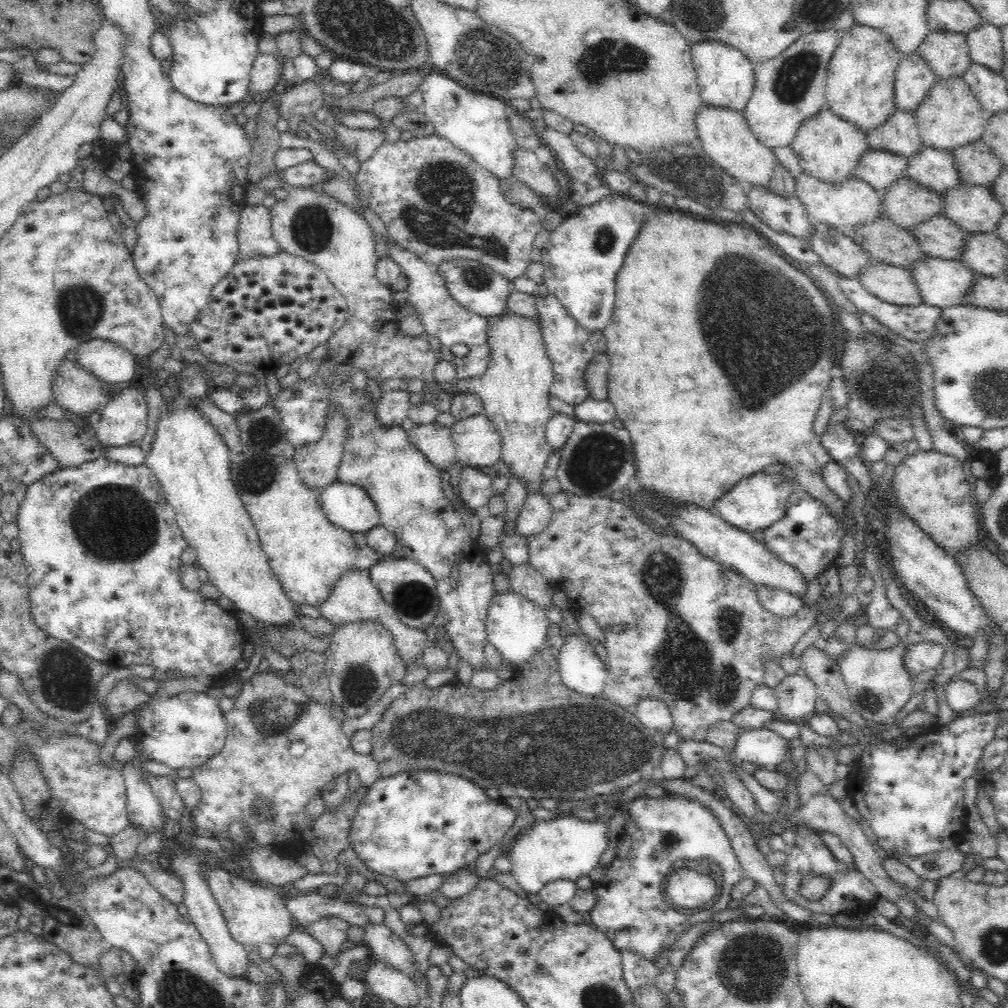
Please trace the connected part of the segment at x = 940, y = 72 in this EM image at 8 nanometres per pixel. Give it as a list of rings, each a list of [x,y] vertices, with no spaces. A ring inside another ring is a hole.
[[[929,31],[917,53],[928,63],[938,79],[962,77],[971,65],[964,33]]]

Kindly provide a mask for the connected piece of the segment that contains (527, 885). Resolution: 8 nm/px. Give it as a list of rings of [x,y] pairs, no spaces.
[[[566,814],[554,820],[537,820],[528,830],[520,832],[507,849],[511,861],[511,874],[526,893],[536,894],[545,884],[555,880],[576,882],[600,865],[602,854],[610,842],[608,824],[598,819],[592,821]]]

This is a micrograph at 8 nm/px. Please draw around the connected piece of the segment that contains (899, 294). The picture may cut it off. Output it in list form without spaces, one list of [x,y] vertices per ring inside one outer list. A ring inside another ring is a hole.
[[[871,263],[859,274],[861,285],[876,299],[896,306],[923,304],[910,270],[884,263]]]

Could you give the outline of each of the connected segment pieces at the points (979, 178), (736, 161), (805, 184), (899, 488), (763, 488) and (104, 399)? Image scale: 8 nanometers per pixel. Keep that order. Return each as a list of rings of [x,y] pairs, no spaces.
[[[984,140],[955,148],[952,152],[961,182],[965,185],[988,187],[994,184],[1003,171],[1003,165]]]
[[[702,106],[695,118],[698,141],[704,152],[716,161],[735,182],[748,182],[752,186],[768,187],[774,167],[779,163],[774,151],[768,149],[754,136],[743,112]]]
[[[801,173],[795,182],[795,195],[805,206],[808,220],[812,224],[824,224],[852,236],[860,225],[883,215],[881,212],[882,194],[870,187],[870,183],[854,176],[844,179],[839,185],[832,185],[814,176]]]
[[[916,452],[907,456],[895,468],[895,475],[887,487],[894,489],[897,502],[908,515],[940,547],[953,556],[973,549],[978,540],[978,511],[970,495],[972,489],[966,479],[967,467],[955,457],[930,452]]]
[[[761,470],[739,480],[726,495],[715,500],[712,510],[740,530],[750,533],[764,530],[784,516],[788,499],[796,488],[796,481],[786,480],[781,473],[767,474]]]
[[[63,361],[54,378],[55,403],[80,417],[100,412],[102,406],[114,398],[111,385],[81,368],[76,361]]]

